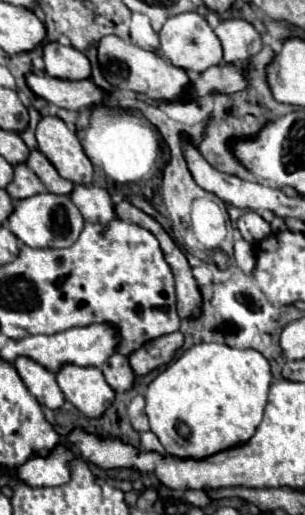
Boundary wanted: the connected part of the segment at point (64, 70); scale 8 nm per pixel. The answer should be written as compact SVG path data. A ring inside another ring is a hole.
M46 43L44 45L44 63L46 73L50 77L78 81L90 77L90 61L88 57L74 49L72 45L60 45L60 43Z

